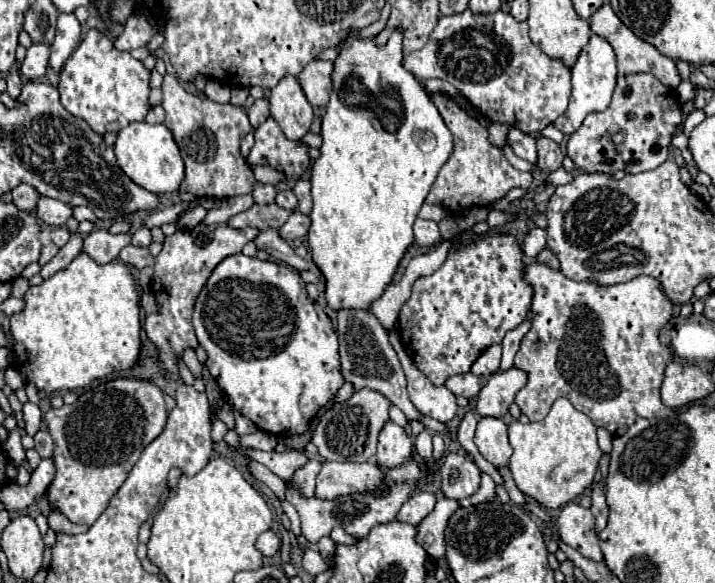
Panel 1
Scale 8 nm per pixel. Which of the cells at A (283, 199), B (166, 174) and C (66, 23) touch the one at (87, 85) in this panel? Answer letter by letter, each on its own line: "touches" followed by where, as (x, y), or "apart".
A: apart
B: touches (129, 123)
C: touches (69, 55)

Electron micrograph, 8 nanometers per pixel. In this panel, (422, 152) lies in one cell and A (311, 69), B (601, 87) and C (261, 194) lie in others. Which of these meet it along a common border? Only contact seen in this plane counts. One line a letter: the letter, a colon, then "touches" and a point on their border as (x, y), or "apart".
A: touches (331, 84)
B: apart
C: apart

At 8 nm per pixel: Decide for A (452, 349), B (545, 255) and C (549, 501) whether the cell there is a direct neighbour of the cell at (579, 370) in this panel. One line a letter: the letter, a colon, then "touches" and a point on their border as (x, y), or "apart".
A: touches (531, 288)
B: touches (546, 265)
C: touches (572, 405)

